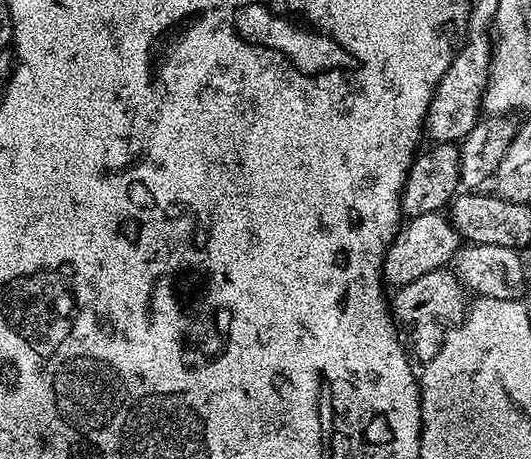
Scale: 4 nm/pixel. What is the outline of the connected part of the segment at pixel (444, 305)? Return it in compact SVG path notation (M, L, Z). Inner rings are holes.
M449 269L426 273L423 277L411 281L410 284L398 286L392 292L391 310L394 320L403 328L408 346L411 348L412 358L418 364L427 364L437 356L450 330L464 321L470 302L466 287ZM407 334L409 334L409 339Z

